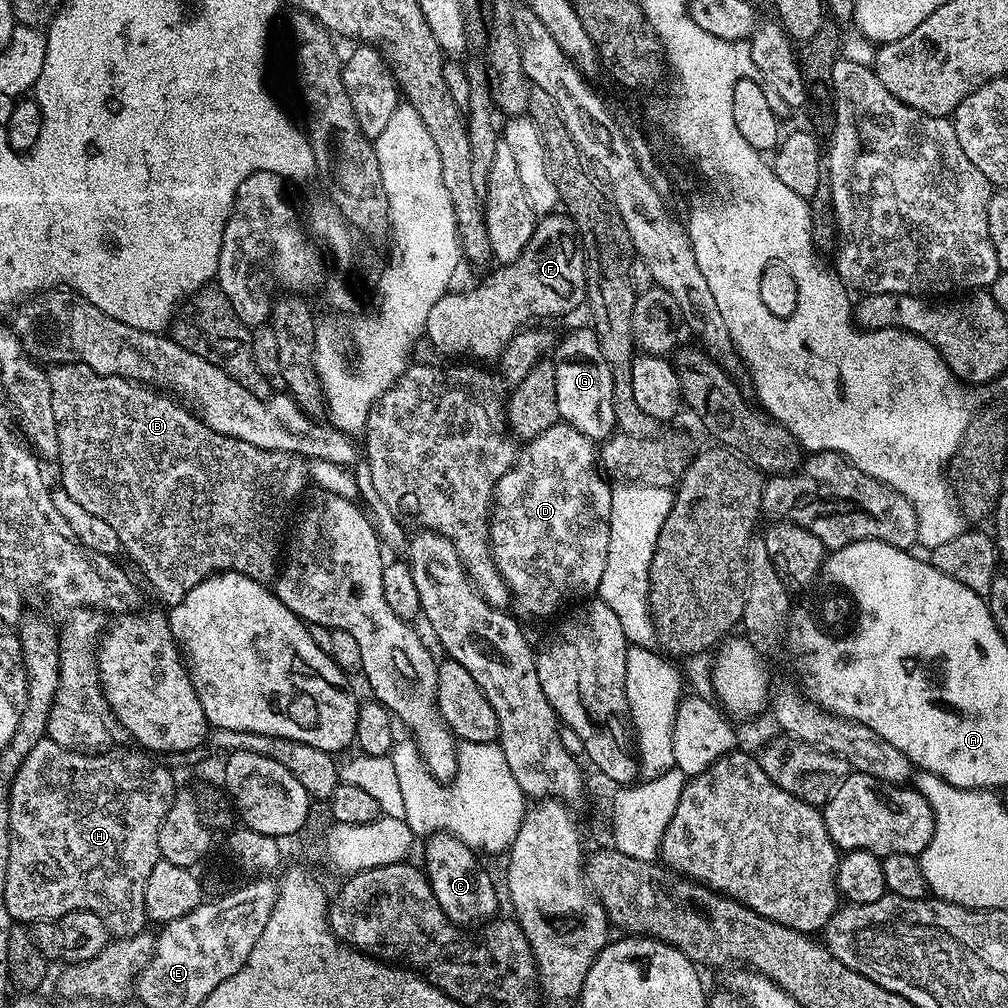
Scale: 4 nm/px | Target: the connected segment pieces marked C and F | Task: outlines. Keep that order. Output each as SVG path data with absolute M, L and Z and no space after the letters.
M447 834L427 837L426 844L428 846L422 866L434 890L434 898L438 898L438 906L442 906L448 921L464 930L468 930L471 924L483 925L491 921L497 915L495 912L500 908L500 900L496 897L491 874L480 868L479 862L476 861L479 860L477 853L463 844L457 836Z
M553 213L547 216L541 217L537 223L534 230L534 234L531 235L530 241L523 248L521 254L517 259L511 261L510 263L504 262L496 270L492 271L476 288L470 288L462 292L456 292L457 290L449 291L448 294L444 295L434 302L433 309L431 309L427 315L426 326L425 326L425 339L430 340L431 344L442 354L446 356L458 356L460 354L468 354L472 352L478 358L484 358L486 360L492 358L492 360L499 359L501 353L504 352L506 346L512 341L514 334L525 327L533 318L533 316L538 316L544 318L546 316L560 316L566 314L579 305L580 307L587 301L587 292L585 290L585 262L583 253L579 247L579 241L577 237L572 233L571 223L568 218L561 213Z

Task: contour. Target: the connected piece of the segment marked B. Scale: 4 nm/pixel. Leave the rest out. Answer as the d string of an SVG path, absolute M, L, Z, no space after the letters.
M58 364L48 372L48 381L50 382L50 398L52 399L52 409L54 410L54 422L56 423L56 433L58 434L58 461L60 460L60 480L59 487L66 490L66 494L70 494L70 498L74 498L74 502L78 502L78 506L82 506L82 510L90 510L90 514L94 514L94 518L102 518L102 522L106 522L106 526L111 526L114 534L118 534L120 539L120 547L128 556L144 571L144 576L150 583L156 587L156 592L165 600L165 605L171 606L182 602L182 598L186 598L186 594L190 594L190 590L194 590L194 586L198 586L198 582L207 580L209 576L215 576L218 572L237 572L243 576L249 576L252 580L261 582L275 581L278 575L278 565L282 560L282 548L280 552L280 543L282 545L286 540L286 533L289 531L290 522L288 524L288 511L292 508L292 503L299 498L304 492L304 487L310 484L309 465L306 463L305 457L295 456L292 452L279 452L278 450L262 450L258 446L250 446L250 442L242 442L235 440L233 436L223 436L218 432L212 431L207 424L200 418L199 415L191 407L185 406L179 399L173 398L171 395L165 394L163 391L157 390L155 387L141 384L134 380L123 380L120 376L103 376L94 370L90 370L90 366L85 364Z

